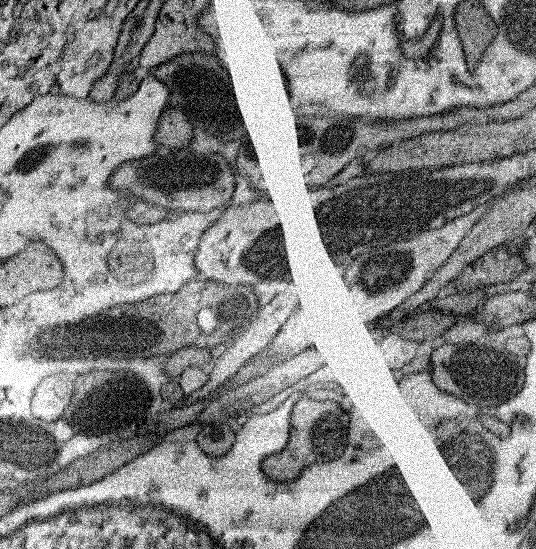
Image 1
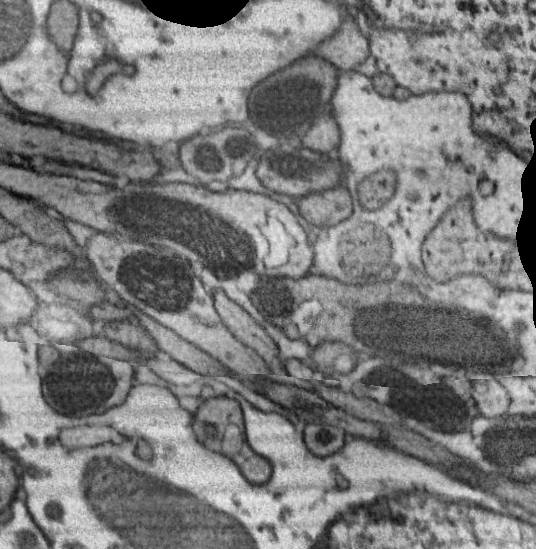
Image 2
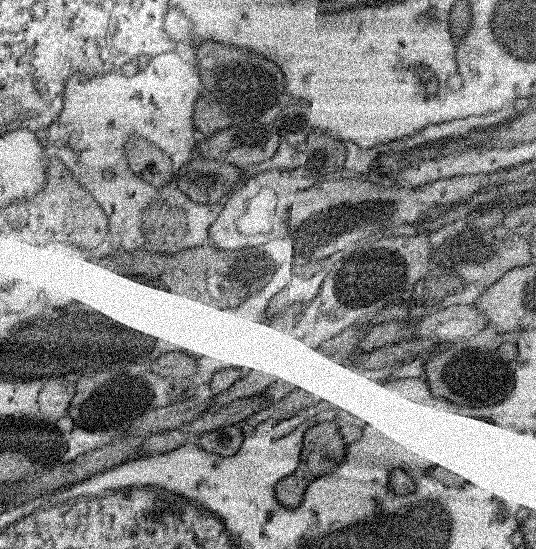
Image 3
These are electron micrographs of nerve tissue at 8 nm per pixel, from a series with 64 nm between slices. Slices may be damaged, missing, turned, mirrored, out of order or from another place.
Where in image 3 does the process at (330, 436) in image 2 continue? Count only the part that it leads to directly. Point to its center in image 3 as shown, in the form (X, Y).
(225, 442)

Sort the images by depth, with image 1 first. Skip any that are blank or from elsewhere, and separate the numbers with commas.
1, 2, 3

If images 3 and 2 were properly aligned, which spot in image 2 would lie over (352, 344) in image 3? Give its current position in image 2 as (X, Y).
(173, 348)

